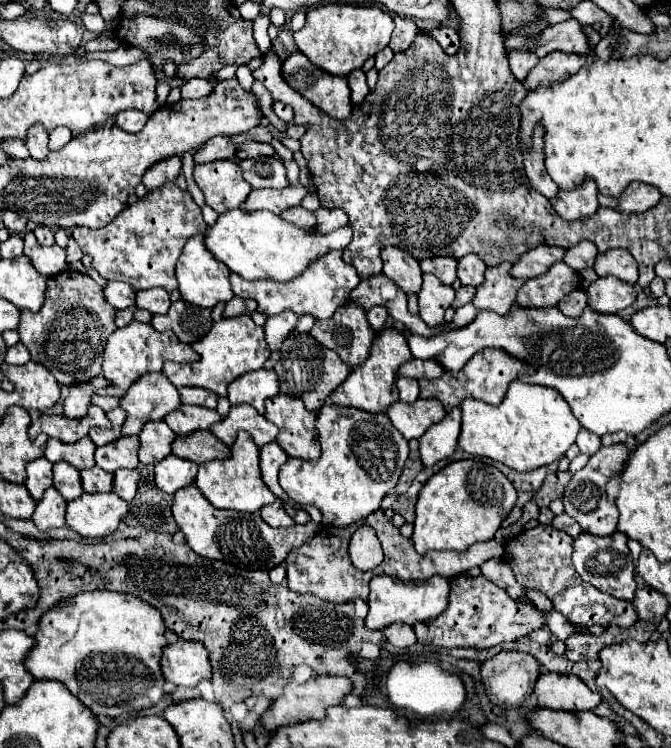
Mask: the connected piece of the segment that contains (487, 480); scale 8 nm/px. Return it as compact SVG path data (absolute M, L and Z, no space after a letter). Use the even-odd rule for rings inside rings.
M456 461L436 473L420 491L412 541L418 553L456 549L464 551L478 541L494 539L502 521L516 503L512 483L494 467L482 461Z

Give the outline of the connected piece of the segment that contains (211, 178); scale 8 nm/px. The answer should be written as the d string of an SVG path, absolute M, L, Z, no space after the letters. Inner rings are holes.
M212 161L196 165L194 179L204 193L206 205L210 205L216 213L238 209L252 191L236 161Z

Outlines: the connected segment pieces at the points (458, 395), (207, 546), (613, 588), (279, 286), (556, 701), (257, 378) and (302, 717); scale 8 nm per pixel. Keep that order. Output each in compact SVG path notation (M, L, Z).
M486 349L480 351L478 355L474 355L474 359L470 359L466 363L466 367L462 371L456 373L444 373L440 379L428 381L428 379L420 379L420 397L422 399L438 399L446 411L450 411L452 407L458 407L464 399L478 399L490 405L498 405L504 395L508 385L526 369L526 365L514 357L510 357L506 351L502 349Z
M190 485L174 493L172 515L176 519L178 529L184 533L186 543L206 559L218 559L230 563L234 567L246 569L274 569L284 563L286 555L314 537L320 529L318 523L310 521L306 525L294 525L286 529L274 529L262 521L258 513L236 513L226 509L216 509L208 503L208 499L198 491L198 487Z
M616 531L614 535L608 537L594 537L590 533L580 533L574 539L574 553L572 553L572 563L576 573L590 585L594 585L598 591L608 593L618 599L632 601L636 593L636 579L634 579L634 561L630 555L630 549L626 545L628 537Z
M330 251L314 261L302 275L298 275L290 283L274 283L274 281L244 281L242 277L231 273L229 277L232 291L236 297L254 299L258 303L258 311L264 315L278 315L282 311L294 311L296 315L312 315L314 319L330 319L334 311L346 301L348 293L360 283L356 269L342 261L342 253Z
M542 673L536 681L534 695L540 707L572 713L592 711L602 701L602 695L590 691L576 675L558 673Z
M258 369L234 379L228 387L228 399L232 405L252 405L260 415L264 415L264 401L278 395L278 377L274 371Z
M312 677L304 685L290 681L284 687L282 697L278 697L272 703L272 707L262 715L260 723L264 725L264 729L276 731L282 725L294 725L294 723L308 721L308 719L324 719L326 709L332 705L340 705L350 691L352 691L352 681L348 677Z

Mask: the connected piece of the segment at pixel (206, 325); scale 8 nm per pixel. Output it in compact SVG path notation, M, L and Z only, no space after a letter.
M172 303L170 311L166 315L154 315L152 317L152 327L156 331L174 331L182 343L196 343L202 339L210 327L212 327L212 309L200 309L190 303Z

